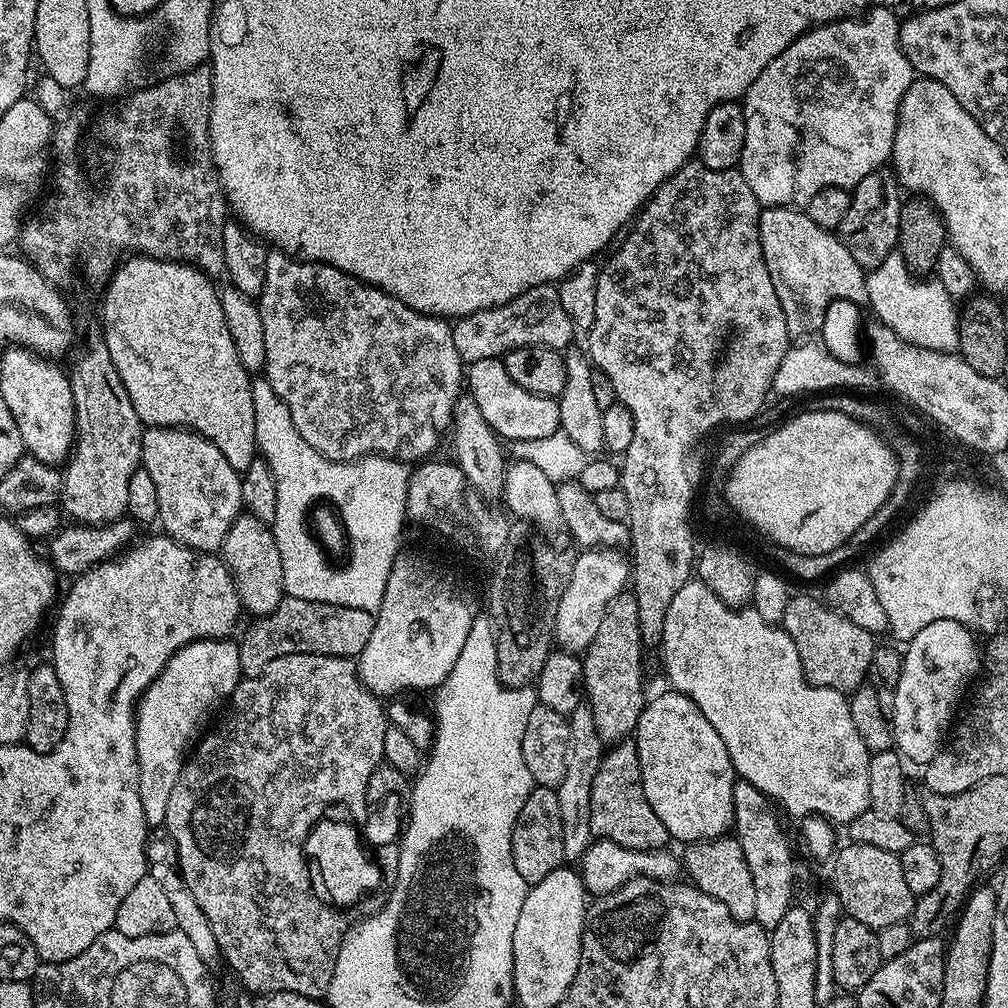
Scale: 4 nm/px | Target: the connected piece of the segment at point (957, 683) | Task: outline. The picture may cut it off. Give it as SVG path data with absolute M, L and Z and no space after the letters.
M938 619L924 626L907 643L902 656L902 674L893 687L895 700L891 716L893 743L905 761L923 766L940 751L957 715L959 691L975 672L977 675L982 662L975 640L975 635L960 622Z

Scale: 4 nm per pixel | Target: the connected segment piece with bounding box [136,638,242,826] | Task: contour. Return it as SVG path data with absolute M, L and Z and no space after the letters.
M235 639L195 640L182 646L165 662L164 669L156 675L152 685L140 697L136 705L138 794L142 798L142 814L148 825L164 824L166 805L170 802L170 790L174 790L174 782L178 782L178 774L184 769L184 762L190 749L209 727L208 719L212 715L217 715L216 707L220 703L221 707L231 697L232 691L241 679L240 645Z

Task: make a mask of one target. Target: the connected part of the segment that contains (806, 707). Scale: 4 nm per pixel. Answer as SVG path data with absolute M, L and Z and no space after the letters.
M693 578L686 582L686 586L682 586L682 590L678 590L678 594L674 594L673 601L670 602L670 610L666 610L666 622L662 626L662 634L660 635L660 644L662 649L664 648L664 672L668 675L668 680L675 691L680 692L686 698L690 698L694 702L694 706L698 706L698 710L702 710L702 714L706 714L706 722L710 722L710 726L714 726L714 730L718 730L718 738L722 738L722 742L726 742L726 750L730 754L730 762L734 766L737 777L746 782L750 782L758 790L762 790L762 794L767 796L769 800L775 802L781 809L785 808L790 815L796 816L796 818L803 818L805 816L820 816L823 820L828 820L833 826L847 826L854 818L858 818L858 814L869 811L870 808L870 774L868 773L868 758L869 751L866 746L866 742L862 742L862 734L858 734L858 729L854 727L854 718L850 718L850 706L848 705L849 697L845 693L834 690L833 688L827 688L826 686L814 686L806 678L806 674L802 670L802 662L798 658L798 650L794 650L794 642L790 638L790 634L784 632L783 627L766 622L765 618L762 618L761 614L751 606L745 606L743 608L732 608L726 602L722 602L722 598L718 598L718 594L714 594L714 590L710 590L699 579Z

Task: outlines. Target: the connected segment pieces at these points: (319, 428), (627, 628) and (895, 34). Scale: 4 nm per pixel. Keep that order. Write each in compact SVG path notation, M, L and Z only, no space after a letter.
M279 250L269 251L266 258L266 282L260 291L258 303L262 314L262 334L266 338L263 379L270 382L274 394L278 394L286 410L290 410L294 430L298 430L298 434L302 434L302 438L306 438L306 442L310 442L310 446L318 450L318 454L322 454L327 460L346 461L361 460L363 456L390 456L405 462L420 462L435 453L432 451L440 444L440 432L449 431L452 412L455 410L456 400L462 395L462 385L466 380L466 364L454 346L452 324L447 319L415 312L410 306L406 306L406 302L334 266L297 260L295 256L287 256Z
M625 590L606 606L606 614L600 623L598 634L594 634L594 642L583 653L584 690L588 709L594 714L594 724L598 726L598 734L605 742L627 740L635 733L636 723L646 703L644 696L644 651L646 645L640 639L638 626L638 602L630 590Z
M869 8L855 18L841 18L833 20L830 24L822 24L818 28L810 28L803 32L794 43L786 46L786 50L782 50L782 54L778 54L774 62L766 65L762 74L758 74L758 78L754 78L754 82L742 98L746 118L746 142L742 146L742 158L738 170L746 178L746 186L754 190L754 198L761 206L770 208L807 206L810 198L818 194L818 190L826 190L826 186L838 186L851 190L858 182L862 182L862 178L866 178L866 174L885 167L891 161L900 103L914 79L910 62L900 48L901 21L896 20L896 14L890 8Z

